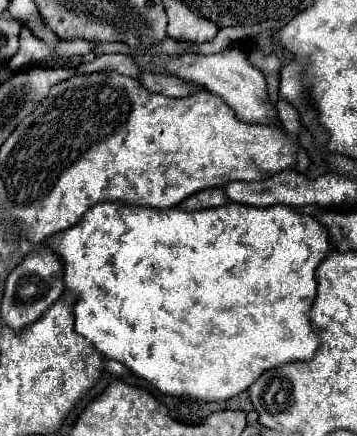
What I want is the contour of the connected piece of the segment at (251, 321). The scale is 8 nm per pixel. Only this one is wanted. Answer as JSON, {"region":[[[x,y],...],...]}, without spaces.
{"region":[[[102,202],[92,206],[82,220],[72,226],[70,230],[64,230],[60,234],[54,234],[46,242],[34,246],[34,250],[50,248],[54,254],[60,256],[62,268],[64,268],[64,292],[76,296],[74,304],[74,328],[78,334],[82,334],[102,356],[116,360],[124,364],[132,374],[144,378],[154,388],[158,388],[162,394],[170,396],[190,396],[204,402],[220,402],[230,400],[232,396],[244,392],[250,388],[250,384],[266,370],[276,368],[286,362],[294,360],[310,360],[318,350],[318,336],[314,334],[310,322],[308,322],[308,310],[312,306],[312,300],[316,298],[316,278],[314,270],[324,260],[324,256],[332,250],[332,244],[328,242],[326,228],[314,220],[308,214],[298,214],[290,206],[270,206],[270,208],[254,208],[254,206],[242,206],[236,202],[230,202],[220,208],[208,208],[208,210],[194,210],[186,212],[180,208],[170,210],[152,210],[152,208],[128,208]]]}

